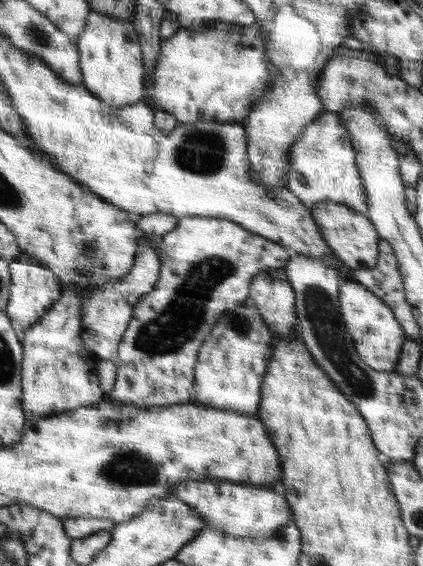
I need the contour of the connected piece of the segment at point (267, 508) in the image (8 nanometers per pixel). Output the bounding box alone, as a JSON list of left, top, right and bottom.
[173,480,292,538]

